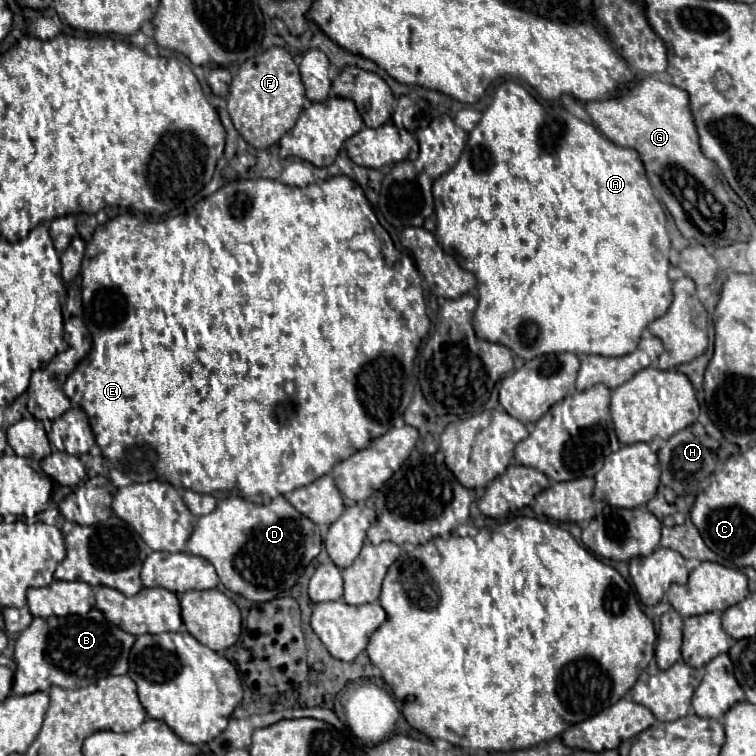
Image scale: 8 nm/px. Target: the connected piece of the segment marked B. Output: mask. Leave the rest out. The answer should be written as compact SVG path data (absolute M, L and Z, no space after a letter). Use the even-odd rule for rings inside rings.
M97 608L87 616L65 616L65 618L33 618L33 622L19 634L15 642L15 680L13 692L33 694L43 691L49 694L52 685L75 690L105 676L127 674L129 650L135 636L113 626Z

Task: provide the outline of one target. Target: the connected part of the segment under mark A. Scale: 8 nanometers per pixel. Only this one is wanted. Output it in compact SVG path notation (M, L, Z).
M503 82L497 88L491 106L481 116L481 122L475 126L473 132L469 132L469 140L459 162L433 184L433 200L437 216L437 242L447 254L455 252L459 258L463 258L457 260L459 266L465 266L465 270L469 270L477 278L478 305L473 316L475 334L481 340L501 342L503 346L509 346L509 350L513 350L513 354L517 354L525 362L537 358L537 354L557 352L601 356L631 354L639 344L643 328L661 314L665 314L673 300L671 280L667 278L669 238L665 232L665 210L653 196L651 184L645 176L645 168L637 152L613 144L593 124L575 118L565 108L547 110L517 82Z

